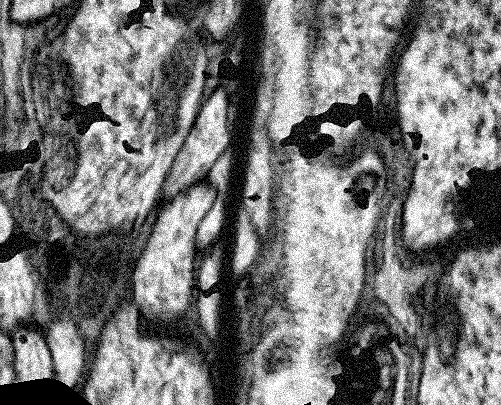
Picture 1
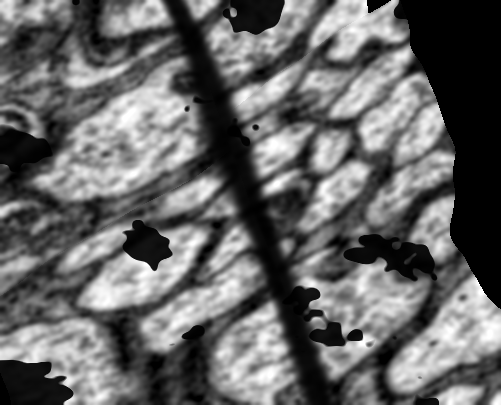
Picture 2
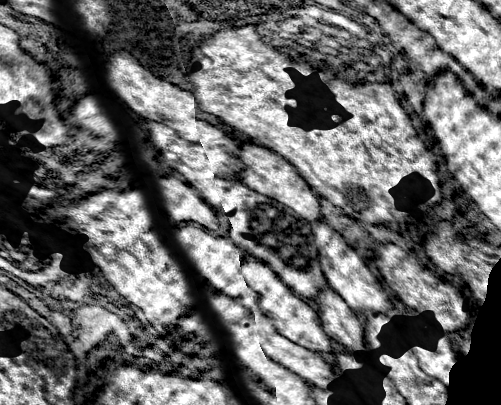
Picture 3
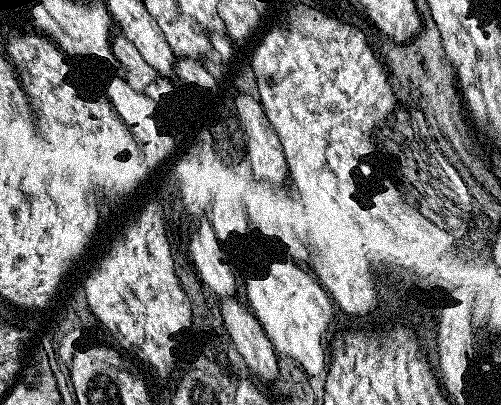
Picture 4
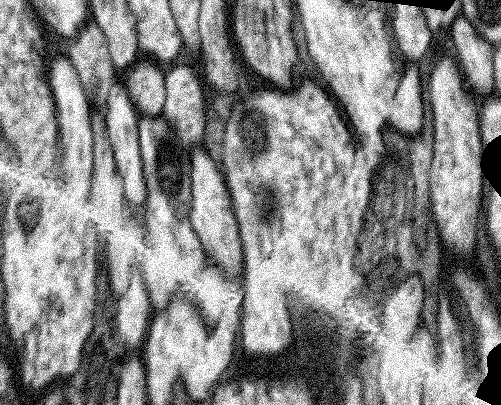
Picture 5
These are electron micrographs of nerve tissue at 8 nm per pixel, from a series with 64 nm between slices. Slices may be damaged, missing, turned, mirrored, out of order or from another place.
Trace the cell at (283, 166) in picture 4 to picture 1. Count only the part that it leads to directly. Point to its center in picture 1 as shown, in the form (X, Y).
(208, 139)

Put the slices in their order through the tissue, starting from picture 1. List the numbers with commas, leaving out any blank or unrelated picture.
1, 5, 2, 3, 4

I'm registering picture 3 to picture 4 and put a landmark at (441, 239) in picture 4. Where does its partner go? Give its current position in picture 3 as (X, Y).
(243, 33)

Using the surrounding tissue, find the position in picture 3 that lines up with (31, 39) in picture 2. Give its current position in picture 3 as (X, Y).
(38, 351)

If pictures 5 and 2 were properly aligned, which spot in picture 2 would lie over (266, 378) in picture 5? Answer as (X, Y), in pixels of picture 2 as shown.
(117, 352)

